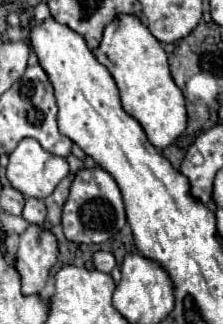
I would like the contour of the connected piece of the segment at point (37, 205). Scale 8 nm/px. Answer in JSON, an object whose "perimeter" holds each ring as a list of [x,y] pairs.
{"perimeter":[[[27,198],[25,208],[23,208],[23,218],[31,224],[43,224],[47,216],[47,208],[43,204],[43,200],[37,198]]]}

